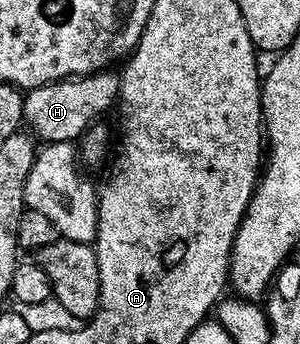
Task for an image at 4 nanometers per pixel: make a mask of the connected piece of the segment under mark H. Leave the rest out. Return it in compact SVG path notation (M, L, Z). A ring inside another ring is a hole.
M111 69L99 74L87 74L85 78L65 78L63 82L51 82L24 94L24 122L27 129L41 143L75 143L93 122L103 119L108 109L117 105L120 97L120 74Z

